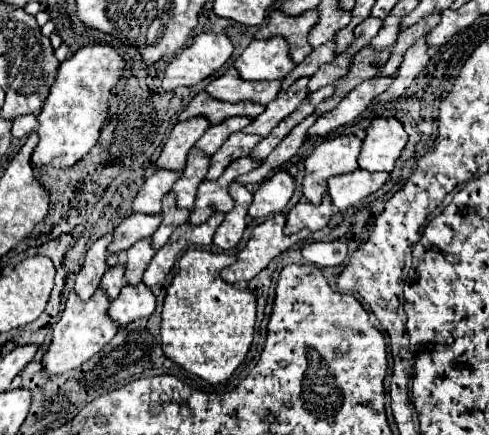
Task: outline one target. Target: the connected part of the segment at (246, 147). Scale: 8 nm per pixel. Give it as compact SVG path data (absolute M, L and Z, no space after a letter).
M243 132L231 134L225 140L225 144L211 156L211 166L209 166L209 172L207 172L205 180L219 178L229 162L233 162L233 160L237 160L241 156L249 156L249 152L253 150L253 146L259 140L261 140L259 136L251 136L251 134L243 134Z

